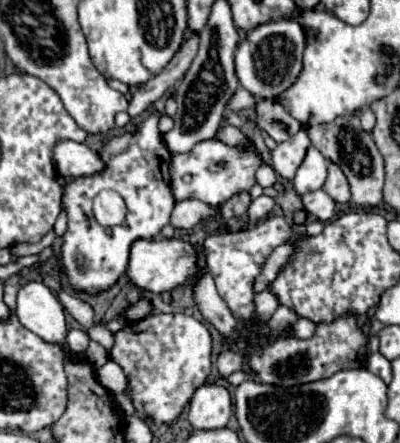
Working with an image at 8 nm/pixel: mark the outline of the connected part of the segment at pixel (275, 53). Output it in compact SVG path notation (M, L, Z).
M284 18L280 22L268 22L256 26L238 44L236 50L236 76L242 88L246 88L254 98L278 98L286 92L302 72L302 54L306 48L304 28L292 20Z

